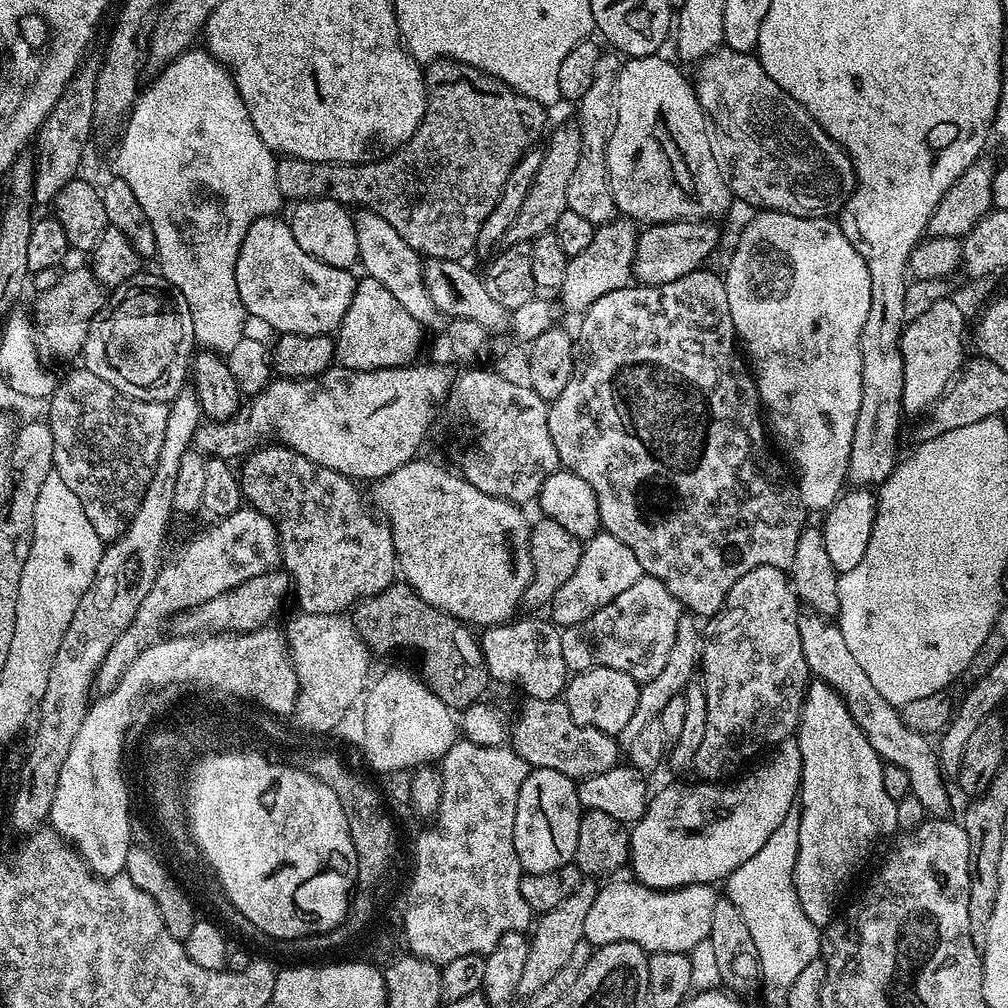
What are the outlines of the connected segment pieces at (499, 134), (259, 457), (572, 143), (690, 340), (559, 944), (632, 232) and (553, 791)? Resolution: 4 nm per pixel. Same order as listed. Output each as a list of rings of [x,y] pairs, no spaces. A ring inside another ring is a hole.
[[[447,58],[433,60],[431,64],[427,65],[426,71],[424,72],[424,86],[428,90],[426,110],[424,111],[422,122],[418,126],[418,130],[414,130],[410,142],[406,142],[394,154],[390,154],[386,158],[375,160],[369,164],[315,164],[309,160],[297,160],[295,158],[277,159],[276,185],[278,186],[281,197],[288,202],[333,200],[345,206],[357,204],[355,206],[357,209],[367,210],[378,214],[382,218],[386,218],[386,222],[390,222],[390,226],[394,226],[394,230],[398,230],[398,234],[402,234],[404,241],[424,258],[463,261],[465,258],[468,258],[464,256],[473,255],[476,243],[478,242],[478,234],[482,230],[486,218],[490,218],[490,210],[494,210],[494,206],[502,194],[502,186],[506,186],[506,178],[510,178],[510,170],[514,170],[516,163],[527,152],[533,151],[535,144],[532,143],[540,135],[542,135],[541,137],[545,135],[544,112],[546,112],[546,108],[545,105],[534,102],[530,98],[526,98],[522,94],[515,92],[510,85],[503,84],[498,78],[494,78],[477,68],[472,68],[468,64]]]
[[[268,442],[263,446],[253,447],[251,451],[243,457],[242,463],[244,463],[244,465],[239,465],[238,468],[240,489],[242,490],[245,501],[247,501],[251,507],[255,508],[257,512],[261,512],[266,518],[270,518],[272,524],[276,528],[276,533],[280,539],[280,559],[282,561],[282,568],[283,571],[287,572],[291,580],[291,587],[294,589],[294,596],[296,594],[297,602],[300,603],[300,607],[298,608],[301,613],[308,613],[310,615],[347,613],[349,610],[355,609],[356,605],[359,604],[361,600],[369,600],[369,598],[379,592],[385,592],[397,579],[398,561],[396,559],[396,551],[394,550],[392,529],[375,511],[373,511],[369,501],[366,499],[365,493],[363,496],[363,494],[356,489],[359,487],[357,481],[353,480],[352,477],[338,474],[326,466],[318,466],[314,462],[310,462],[310,458],[298,454],[294,449],[287,448],[285,444],[279,442]]]
[[[579,127],[556,128],[547,137],[548,148],[543,149],[542,166],[538,166],[538,175],[534,178],[534,186],[530,186],[530,194],[526,194],[526,202],[522,202],[522,210],[518,210],[518,218],[506,230],[503,243],[508,246],[524,246],[529,242],[545,236],[555,229],[558,218],[568,209],[566,189],[570,187],[570,178],[578,167],[578,158],[582,152],[582,138]]]
[[[697,270],[682,278],[674,278],[674,282],[666,282],[664,292],[658,294],[658,300],[662,300],[662,312],[658,312],[658,320],[654,320],[654,330],[660,326],[660,330],[656,330],[660,332],[660,346],[650,350],[650,358],[654,360],[650,374],[634,372],[632,378],[630,372],[630,378],[598,378],[598,388],[594,388],[590,380],[576,378],[574,382],[566,382],[566,390],[562,390],[562,394],[548,405],[548,425],[550,438],[554,438],[554,450],[558,450],[558,458],[567,471],[590,482],[594,498],[598,498],[601,529],[618,538],[618,542],[626,542],[626,546],[634,550],[634,558],[638,558],[641,573],[658,578],[658,582],[674,594],[681,606],[700,618],[710,618],[721,608],[726,602],[726,594],[730,594],[730,586],[734,586],[742,574],[750,574],[750,570],[758,566],[788,570],[794,559],[799,534],[806,527],[806,509],[793,477],[789,473],[788,477],[783,466],[768,456],[768,448],[764,445],[766,424],[762,419],[760,392],[745,357],[738,351],[738,337],[730,314],[730,302],[726,298],[726,286],[719,275],[708,271]],[[596,398],[598,414],[592,406],[592,400]]]
[[[581,882],[578,890],[566,898],[566,902],[554,906],[554,910],[543,913],[535,921],[530,932],[526,966],[522,966],[522,979],[518,982],[517,997],[527,998],[538,994],[538,990],[542,990],[542,986],[546,986],[546,982],[550,982],[550,978],[554,978],[554,974],[566,966],[570,954],[574,954],[574,946],[578,946],[578,942],[584,939],[585,921],[598,891],[597,885],[592,884],[595,883]]]
[[[617,218],[609,224],[599,225],[590,246],[569,259],[566,278],[562,278],[562,286],[558,289],[559,303],[564,303],[572,312],[583,314],[594,302],[598,302],[598,298],[602,298],[602,294],[629,287],[634,276],[632,264],[636,260],[637,237],[637,225],[628,218]]]
[[[532,768],[522,782],[518,810],[514,810],[514,850],[525,873],[546,874],[546,870],[558,870],[575,861],[582,815],[576,785],[566,774],[545,768]]]

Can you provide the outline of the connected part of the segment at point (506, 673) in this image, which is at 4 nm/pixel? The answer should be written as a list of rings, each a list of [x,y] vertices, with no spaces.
[[[548,618],[520,619],[483,629],[484,636],[479,641],[489,677],[504,684],[517,684],[525,692],[523,695],[533,700],[555,700],[570,679],[566,658],[562,658],[561,629]]]

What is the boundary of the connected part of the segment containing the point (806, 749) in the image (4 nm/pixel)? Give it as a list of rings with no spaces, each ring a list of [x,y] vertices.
[[[823,682],[809,683],[808,691],[804,693],[804,705],[800,711],[800,722],[796,726],[794,739],[802,756],[802,768],[798,793],[798,858],[792,880],[796,884],[802,914],[806,914],[806,918],[810,918],[816,928],[823,930],[837,915],[836,907],[839,906],[844,891],[851,886],[852,879],[867,862],[872,847],[883,836],[897,831],[897,801],[892,800],[890,794],[886,794],[886,786],[882,786],[885,761],[880,759],[874,746],[870,746],[866,734],[862,734],[850,710],[830,685]]]

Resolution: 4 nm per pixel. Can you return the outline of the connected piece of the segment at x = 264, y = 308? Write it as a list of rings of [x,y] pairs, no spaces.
[[[276,214],[258,218],[250,230],[246,230],[246,238],[242,238],[236,281],[245,313],[257,315],[280,334],[335,333],[350,306],[350,298],[354,298],[357,277],[351,276],[349,269],[326,266],[326,262],[318,262],[318,258],[306,254],[306,250],[294,242],[287,219],[280,218]]]

